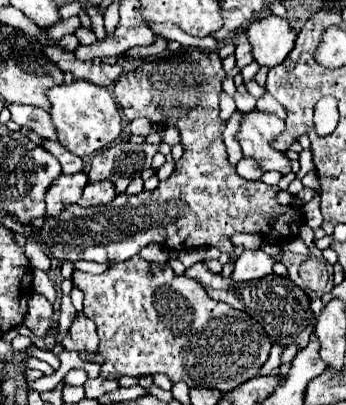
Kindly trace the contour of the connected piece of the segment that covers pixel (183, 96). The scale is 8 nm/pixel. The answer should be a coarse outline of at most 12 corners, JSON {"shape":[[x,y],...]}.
{"shape":[[216,51],[126,73],[126,119],[180,131],[154,191],[44,215],[62,261],[278,243],[302,213],[228,161]]}

